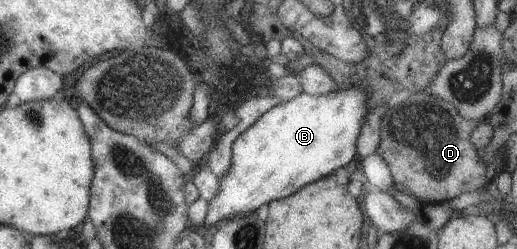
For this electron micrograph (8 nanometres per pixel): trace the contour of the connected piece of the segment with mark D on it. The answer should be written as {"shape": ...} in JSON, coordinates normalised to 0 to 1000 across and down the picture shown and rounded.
{"shape":[[[822,365],[795,378],[764,426],[749,426],[733,490],[735,558],[727,610],[754,683],[758,723],[818,815],[851,819],[878,787],[932,763],[948,691],[926,643],[909,538],[926,490],[888,466],[863,402]]]}

